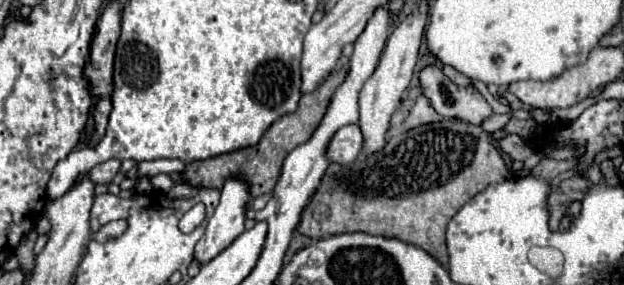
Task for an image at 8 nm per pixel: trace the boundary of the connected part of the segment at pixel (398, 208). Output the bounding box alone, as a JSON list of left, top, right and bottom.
[299,120,511,266]

